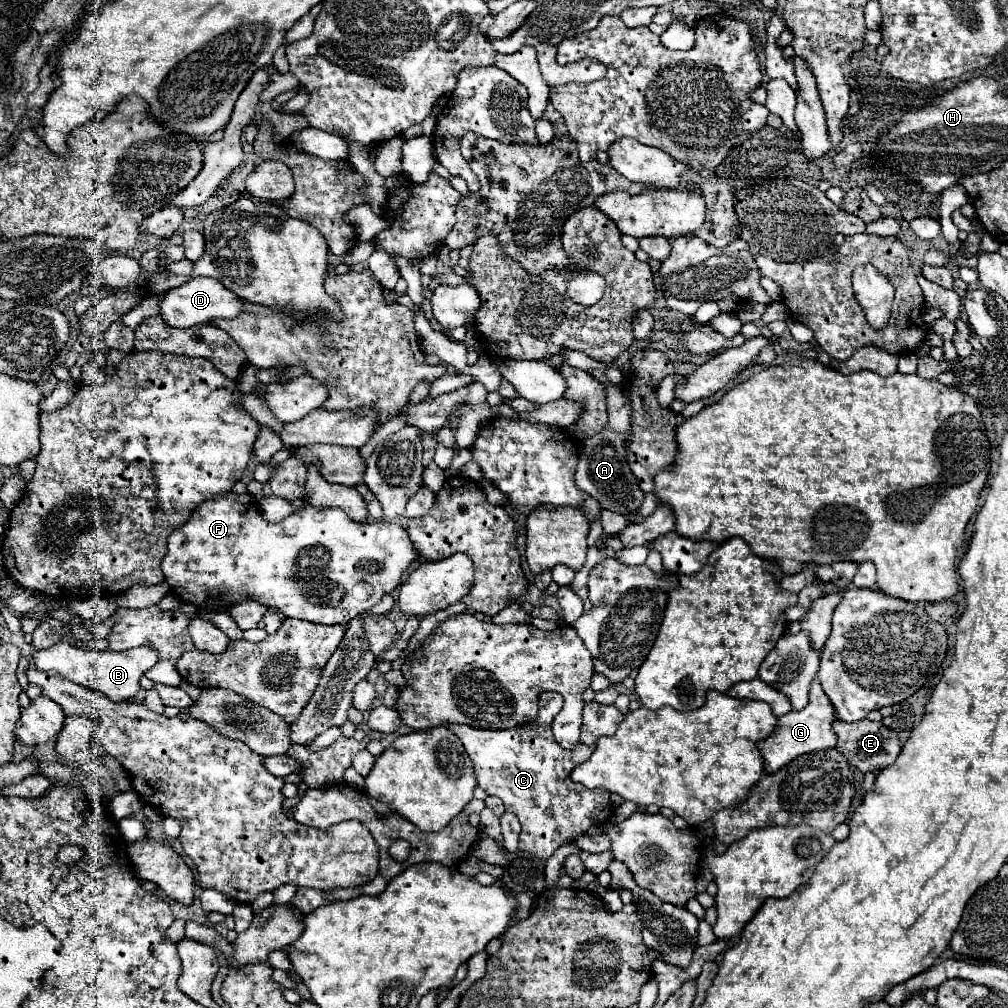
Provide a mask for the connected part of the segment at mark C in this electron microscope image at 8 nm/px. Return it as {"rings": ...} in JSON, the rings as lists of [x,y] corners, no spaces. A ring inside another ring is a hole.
{"rings":[[[544,692],[540,695],[537,723],[534,725],[514,727],[514,729],[506,729],[506,731],[486,731],[486,729],[472,729],[468,725],[448,725],[456,733],[456,737],[464,743],[464,747],[474,763],[474,771],[478,775],[478,785],[488,795],[500,797],[506,811],[510,811],[518,817],[518,821],[522,825],[520,843],[518,843],[520,851],[528,851],[544,861],[550,859],[558,847],[572,843],[578,835],[584,835],[592,825],[600,825],[600,823],[604,825],[610,821],[610,817],[612,817],[610,793],[606,789],[588,789],[580,783],[574,783],[570,779],[570,773],[576,765],[584,763],[592,755],[592,749],[596,749],[596,741],[604,735],[616,733],[620,721],[624,719],[624,713],[620,713],[614,705],[598,705],[596,701],[586,703],[580,743],[572,751],[566,751],[556,743],[556,739],[552,735],[552,727],[550,727],[552,715],[558,715],[561,709],[562,696],[554,692]]]}

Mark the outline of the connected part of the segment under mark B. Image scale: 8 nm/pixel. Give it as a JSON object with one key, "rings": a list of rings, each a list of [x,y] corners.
{"rings":[[[60,641],[44,651],[34,651],[34,655],[32,655],[36,669],[56,671],[72,683],[102,691],[112,701],[134,699],[140,691],[140,677],[158,661],[158,657],[160,655],[156,653],[156,649],[146,647],[146,645],[128,649],[128,651],[84,651],[66,641]]]}

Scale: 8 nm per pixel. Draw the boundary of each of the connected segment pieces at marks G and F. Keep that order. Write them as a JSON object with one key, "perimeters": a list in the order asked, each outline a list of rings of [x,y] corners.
{"perimeters":[[[[818,679],[812,681],[812,689],[810,689],[810,703],[802,709],[802,711],[790,711],[784,717],[780,717],[776,731],[768,737],[758,741],[760,745],[760,753],[764,757],[766,763],[766,771],[774,773],[780,767],[784,767],[786,763],[790,763],[792,759],[796,759],[798,755],[804,753],[812,753],[812,751],[820,751],[820,749],[828,749],[828,747],[836,747],[836,733],[832,731],[832,723],[836,721],[836,713],[832,709],[832,703],[828,701],[822,685]]],[[[228,493],[204,501],[192,513],[190,521],[168,537],[162,571],[166,583],[172,587],[172,593],[180,601],[192,603],[202,611],[222,611],[232,603],[246,601],[250,597],[266,607],[284,611],[286,617],[320,625],[336,625],[348,623],[352,617],[372,609],[386,593],[392,593],[398,587],[402,573],[416,559],[420,559],[420,553],[412,549],[406,529],[394,521],[382,519],[374,523],[354,523],[340,509],[316,509],[306,505],[284,521],[270,525],[262,519],[252,495]]]]}

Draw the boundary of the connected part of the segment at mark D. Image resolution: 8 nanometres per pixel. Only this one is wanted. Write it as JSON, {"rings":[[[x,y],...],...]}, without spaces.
{"rings":[[[192,277],[188,283],[164,293],[158,313],[166,325],[194,327],[194,325],[212,323],[214,319],[220,319],[220,317],[226,317],[226,319],[236,317],[240,313],[240,305],[244,305],[244,301],[240,301],[232,291],[224,289],[220,281],[212,277]]]}

